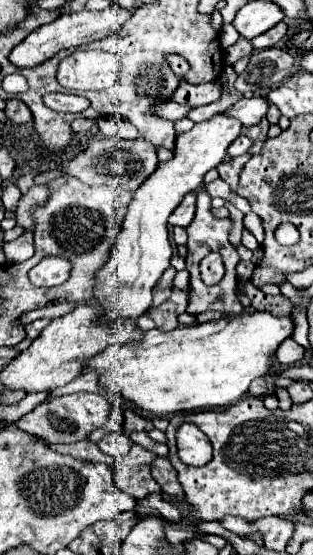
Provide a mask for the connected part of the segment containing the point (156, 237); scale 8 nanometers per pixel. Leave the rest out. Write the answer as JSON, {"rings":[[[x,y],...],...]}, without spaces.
{"rings":[[[262,97],[242,99],[230,111],[216,113],[208,121],[196,123],[190,131],[180,133],[176,139],[174,159],[168,163],[160,163],[158,169],[146,179],[146,183],[134,193],[132,203],[126,213],[126,221],[120,231],[120,239],[112,251],[110,261],[98,271],[100,289],[100,305],[104,307],[102,321],[112,323],[120,317],[140,317],[152,303],[152,287],[162,277],[162,273],[170,267],[172,247],[168,239],[168,217],[180,205],[182,197],[190,191],[196,191],[204,183],[204,175],[218,167],[226,157],[226,149],[230,143],[242,133],[244,127],[260,123],[268,113],[268,101]]]}

